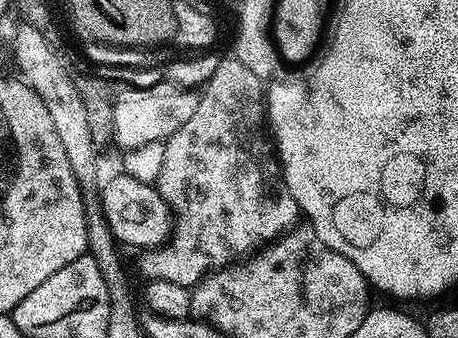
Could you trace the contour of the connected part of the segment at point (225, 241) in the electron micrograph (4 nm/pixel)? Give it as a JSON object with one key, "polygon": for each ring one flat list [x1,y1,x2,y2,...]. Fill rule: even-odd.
{"polygon":[[222,59,215,74,205,83,206,94,203,92,199,96,196,111,192,111,188,123,167,137,161,146,162,162,158,165,156,188,170,208,172,228,165,243,147,248,143,252,146,254,138,261,138,269,146,281,164,279,180,283,180,287,193,287,207,273,221,269,255,247,280,237,299,220,298,204,292,191,288,191,276,146,268,136,268,101,264,96,264,82,252,75,244,63,237,59,229,60]]}

